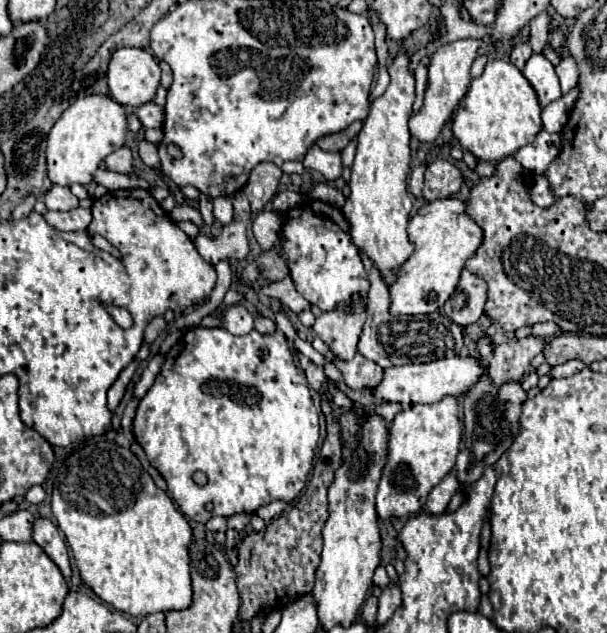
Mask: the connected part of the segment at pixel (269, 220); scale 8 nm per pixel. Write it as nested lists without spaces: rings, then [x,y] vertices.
[[[260,212],[256,216],[252,232],[262,250],[270,250],[274,246],[274,242],[282,232],[282,226],[284,226],[284,218],[276,212]]]

